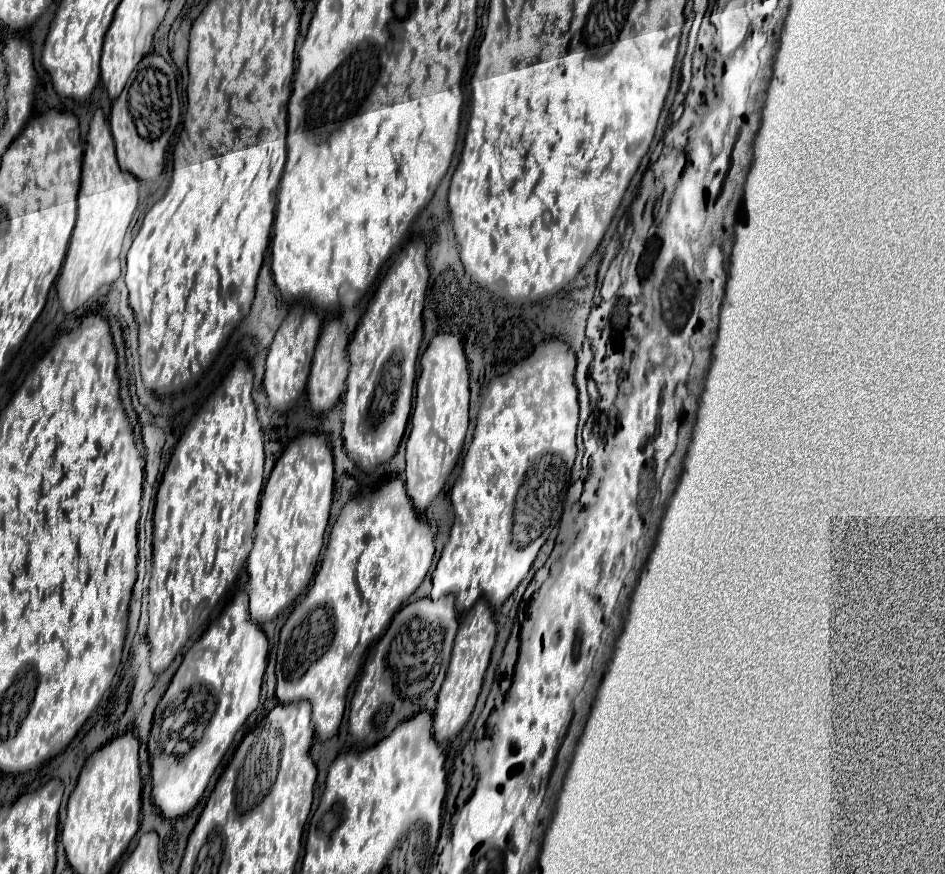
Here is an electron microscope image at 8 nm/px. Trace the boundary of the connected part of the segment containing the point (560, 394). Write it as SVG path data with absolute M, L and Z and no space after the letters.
M548 338L544 340L542 344L538 344L534 348L534 352L518 362L510 372L502 374L502 376L494 376L490 380L490 384L486 386L486 392L482 396L482 404L480 404L480 410L478 410L478 420L476 420L476 430L474 430L474 438L472 438L472 444L462 460L462 472L460 472L460 478L456 480L452 492L450 492L450 500L452 500L452 506L454 506L454 526L452 526L452 532L450 532L450 540L446 542L444 550L442 550L442 556L436 564L436 570L434 570L434 576L432 576L432 594L430 598L440 598L444 594L454 594L456 596L456 610L462 614L466 610L470 610L470 606L480 598L484 596L488 600L488 604L492 608L500 608L504 604L504 600L516 590L516 586L520 584L520 580L528 574L536 554L540 548L534 548L534 550L520 550L512 544L512 504L514 504L514 498L518 494L518 488L522 486L524 482L524 474L528 470L528 466L532 466L536 460L542 460L546 458L546 464L548 466L574 466L574 460L576 460L576 426L578 426L578 390L574 386L574 366L576 366L576 358L574 358L574 352L570 350L570 346L564 342L564 340L558 340L558 338Z

